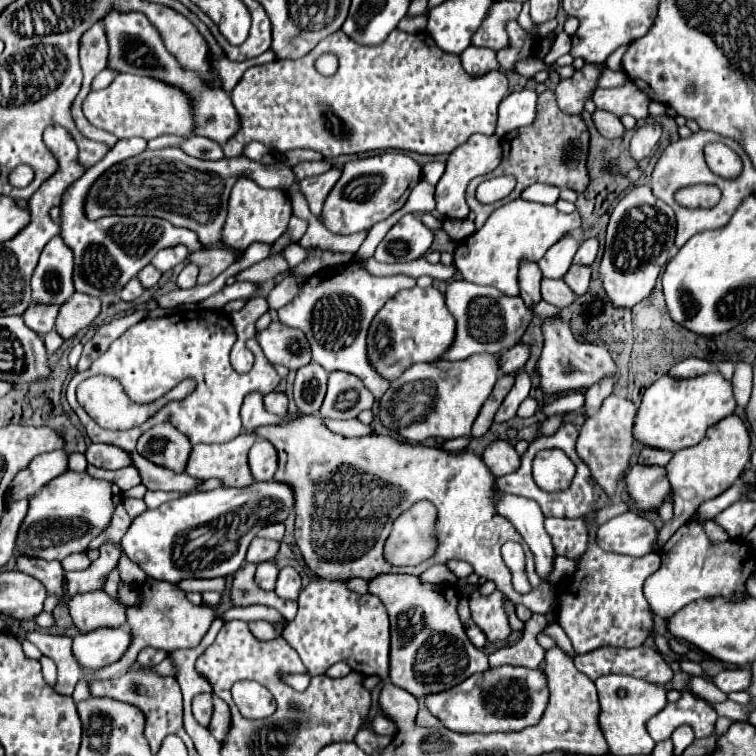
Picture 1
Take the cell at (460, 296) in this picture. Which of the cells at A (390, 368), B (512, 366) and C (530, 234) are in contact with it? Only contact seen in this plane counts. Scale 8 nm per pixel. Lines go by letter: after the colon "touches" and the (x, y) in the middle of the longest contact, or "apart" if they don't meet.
A: touches (455, 324)
B: touches (510, 348)
C: touches (491, 286)

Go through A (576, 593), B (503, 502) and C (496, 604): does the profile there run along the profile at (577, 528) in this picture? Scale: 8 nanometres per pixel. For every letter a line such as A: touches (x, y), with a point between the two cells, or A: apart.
A: touches (588, 540)
B: touches (550, 537)
C: apart

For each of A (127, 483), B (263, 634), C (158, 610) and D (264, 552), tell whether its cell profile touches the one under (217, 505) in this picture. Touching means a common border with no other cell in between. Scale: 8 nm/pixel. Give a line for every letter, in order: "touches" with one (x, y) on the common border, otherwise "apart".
A: apart
B: apart
C: touches (162, 580)
D: touches (248, 546)

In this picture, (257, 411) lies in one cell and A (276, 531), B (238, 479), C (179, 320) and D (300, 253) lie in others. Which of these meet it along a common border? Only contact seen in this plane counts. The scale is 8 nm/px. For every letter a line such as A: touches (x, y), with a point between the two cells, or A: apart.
A: apart
B: touches (247, 432)
C: touches (242, 404)
D: apart

